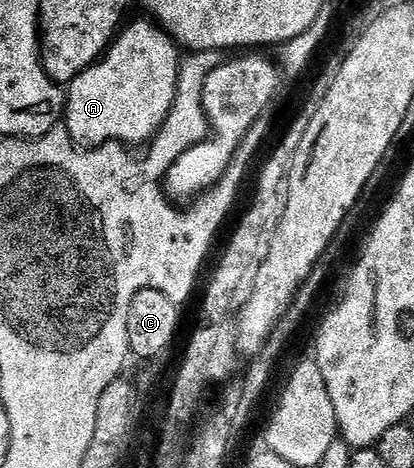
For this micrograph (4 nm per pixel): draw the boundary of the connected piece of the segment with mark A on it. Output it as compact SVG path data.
M127 21L102 57L68 83L64 127L79 147L91 148L106 142L146 144L164 124L178 91L180 50L161 26L145 21Z

